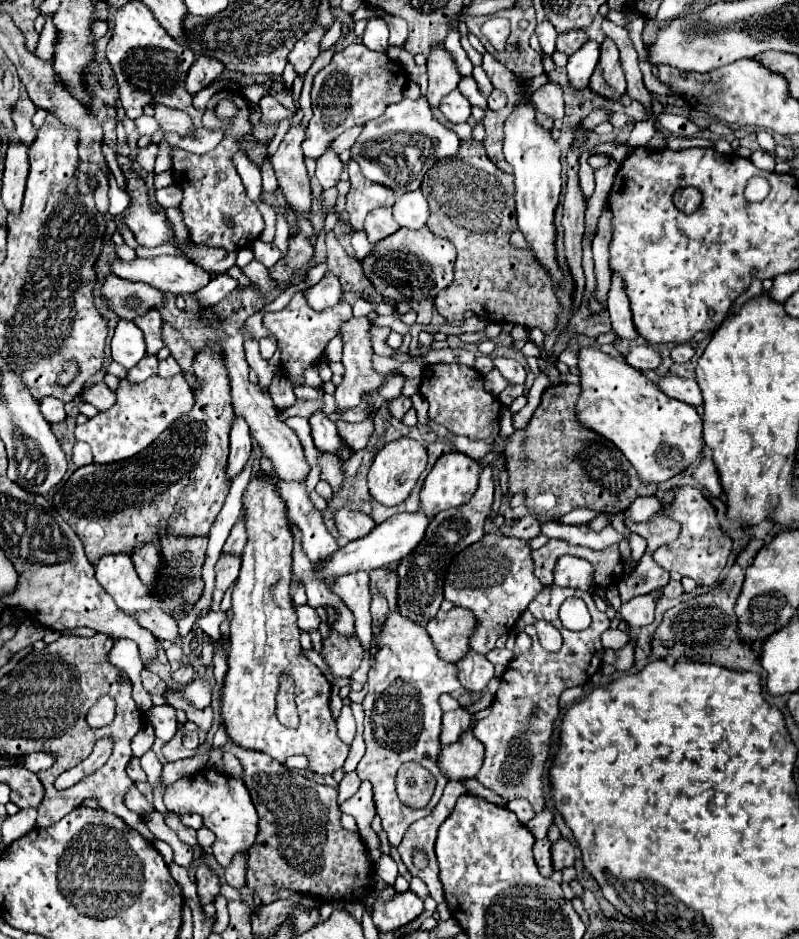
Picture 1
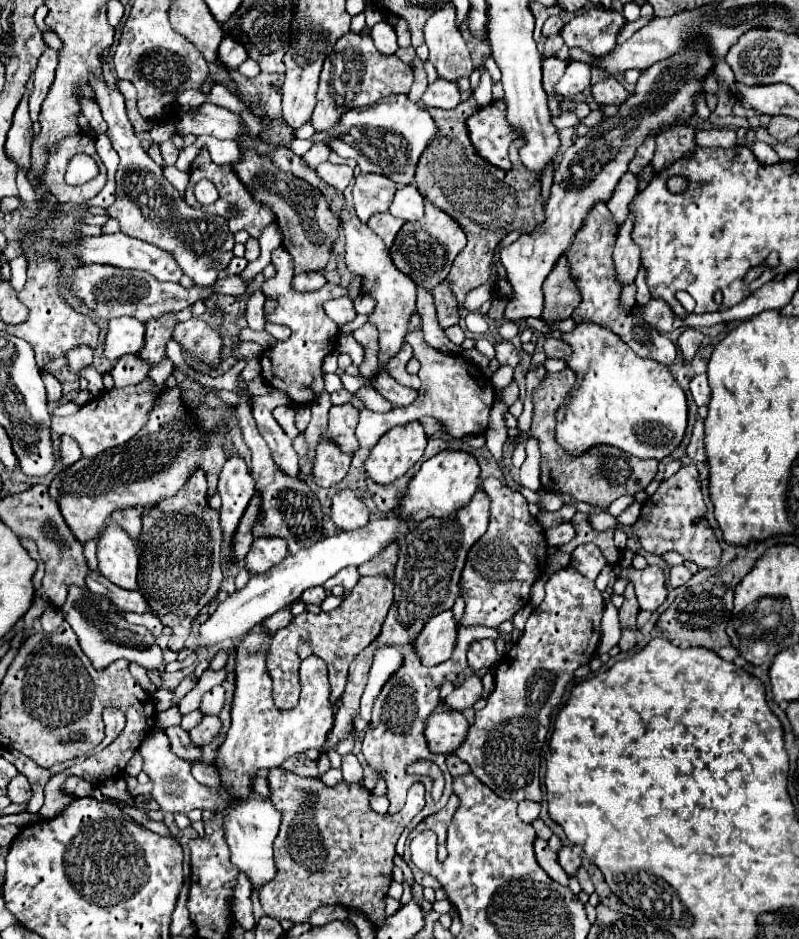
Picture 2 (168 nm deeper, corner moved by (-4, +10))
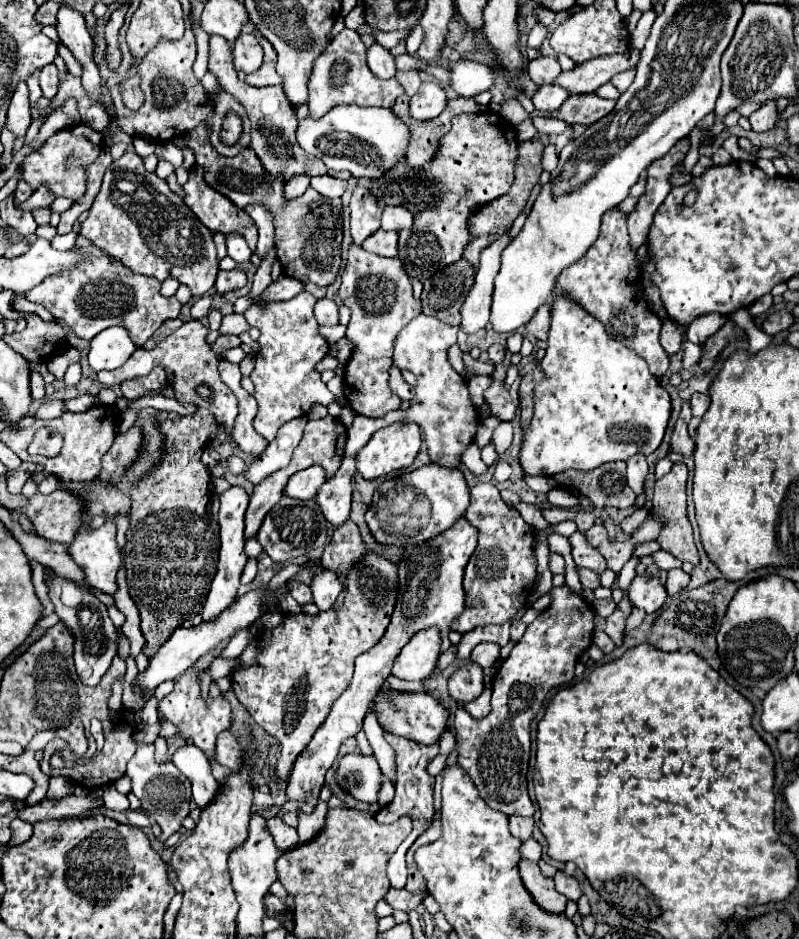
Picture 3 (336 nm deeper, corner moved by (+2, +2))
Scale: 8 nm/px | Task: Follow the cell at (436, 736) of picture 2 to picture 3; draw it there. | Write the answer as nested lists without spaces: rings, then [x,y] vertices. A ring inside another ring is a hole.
[[[392,690],[390,694],[382,694],[378,698],[376,714],[384,730],[392,730],[392,734],[400,734],[402,738],[408,738],[424,746],[440,742],[442,734],[448,730],[448,710],[430,694],[410,694],[410,692],[396,694]]]

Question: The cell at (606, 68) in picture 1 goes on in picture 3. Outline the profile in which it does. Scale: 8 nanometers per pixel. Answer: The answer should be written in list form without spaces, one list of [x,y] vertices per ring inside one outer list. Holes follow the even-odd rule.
[[[574,94],[564,102],[564,106],[556,112],[556,118],[568,122],[570,126],[582,124],[590,126],[612,112],[616,100],[604,100],[596,94]]]

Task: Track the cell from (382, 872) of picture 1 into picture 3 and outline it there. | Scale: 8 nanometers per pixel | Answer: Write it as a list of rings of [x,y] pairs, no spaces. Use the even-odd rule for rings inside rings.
[[[390,888],[388,894],[384,896],[384,900],[386,900],[392,908],[408,912],[408,910],[414,910],[414,908],[424,900],[424,894],[412,894],[412,892],[408,892],[406,888],[400,888],[400,890]]]

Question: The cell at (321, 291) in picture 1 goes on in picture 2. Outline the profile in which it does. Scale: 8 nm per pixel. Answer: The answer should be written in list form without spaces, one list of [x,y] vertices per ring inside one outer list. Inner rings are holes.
[[[306,272],[306,274],[296,274],[292,280],[294,290],[298,292],[310,292],[310,290],[318,290],[326,284],[326,278],[320,272]]]

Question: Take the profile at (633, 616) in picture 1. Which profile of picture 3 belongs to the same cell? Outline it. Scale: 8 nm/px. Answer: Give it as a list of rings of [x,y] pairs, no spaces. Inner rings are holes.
[[[638,574],[632,582],[632,586],[628,588],[628,598],[630,602],[644,610],[646,614],[652,614],[656,610],[662,608],[662,604],[666,602],[666,588],[660,584],[658,576],[652,574]]]

